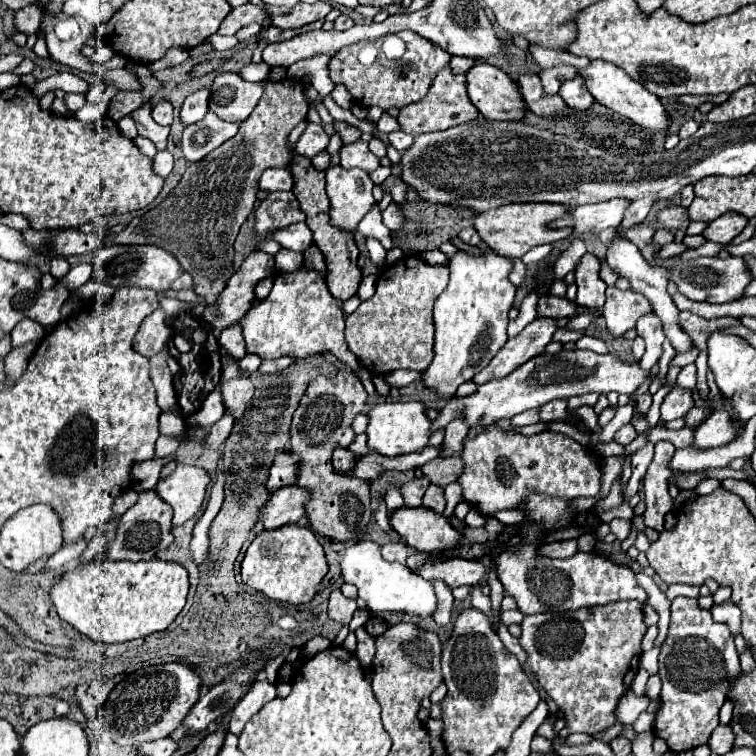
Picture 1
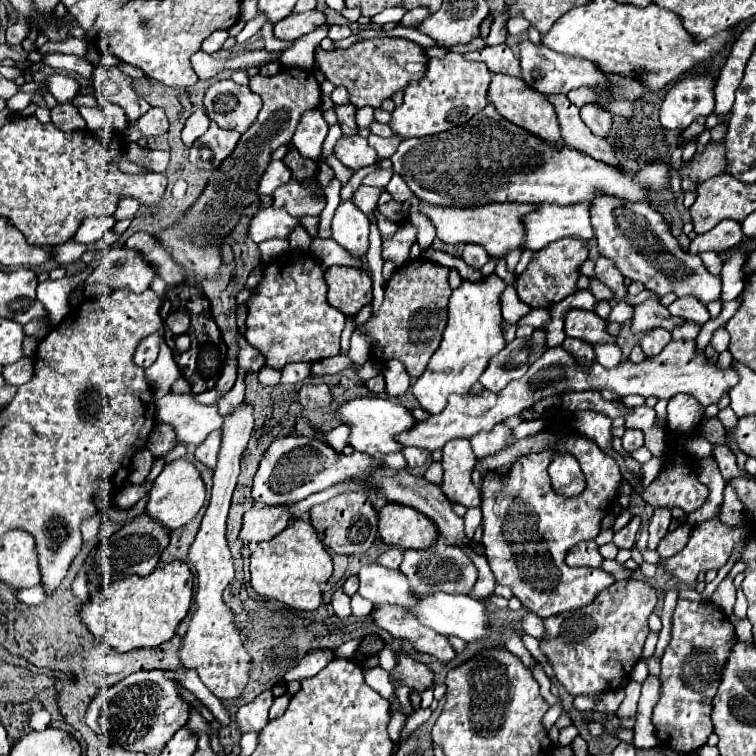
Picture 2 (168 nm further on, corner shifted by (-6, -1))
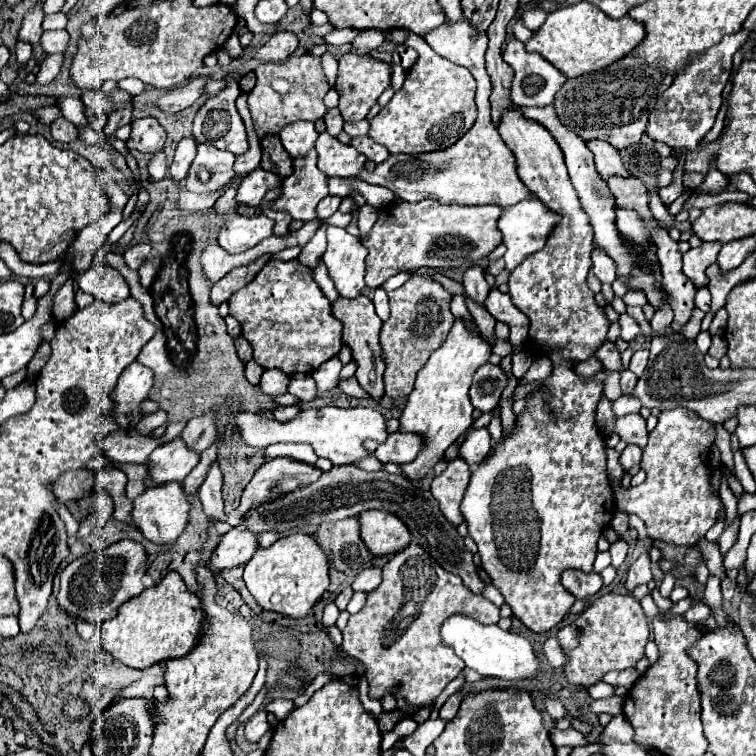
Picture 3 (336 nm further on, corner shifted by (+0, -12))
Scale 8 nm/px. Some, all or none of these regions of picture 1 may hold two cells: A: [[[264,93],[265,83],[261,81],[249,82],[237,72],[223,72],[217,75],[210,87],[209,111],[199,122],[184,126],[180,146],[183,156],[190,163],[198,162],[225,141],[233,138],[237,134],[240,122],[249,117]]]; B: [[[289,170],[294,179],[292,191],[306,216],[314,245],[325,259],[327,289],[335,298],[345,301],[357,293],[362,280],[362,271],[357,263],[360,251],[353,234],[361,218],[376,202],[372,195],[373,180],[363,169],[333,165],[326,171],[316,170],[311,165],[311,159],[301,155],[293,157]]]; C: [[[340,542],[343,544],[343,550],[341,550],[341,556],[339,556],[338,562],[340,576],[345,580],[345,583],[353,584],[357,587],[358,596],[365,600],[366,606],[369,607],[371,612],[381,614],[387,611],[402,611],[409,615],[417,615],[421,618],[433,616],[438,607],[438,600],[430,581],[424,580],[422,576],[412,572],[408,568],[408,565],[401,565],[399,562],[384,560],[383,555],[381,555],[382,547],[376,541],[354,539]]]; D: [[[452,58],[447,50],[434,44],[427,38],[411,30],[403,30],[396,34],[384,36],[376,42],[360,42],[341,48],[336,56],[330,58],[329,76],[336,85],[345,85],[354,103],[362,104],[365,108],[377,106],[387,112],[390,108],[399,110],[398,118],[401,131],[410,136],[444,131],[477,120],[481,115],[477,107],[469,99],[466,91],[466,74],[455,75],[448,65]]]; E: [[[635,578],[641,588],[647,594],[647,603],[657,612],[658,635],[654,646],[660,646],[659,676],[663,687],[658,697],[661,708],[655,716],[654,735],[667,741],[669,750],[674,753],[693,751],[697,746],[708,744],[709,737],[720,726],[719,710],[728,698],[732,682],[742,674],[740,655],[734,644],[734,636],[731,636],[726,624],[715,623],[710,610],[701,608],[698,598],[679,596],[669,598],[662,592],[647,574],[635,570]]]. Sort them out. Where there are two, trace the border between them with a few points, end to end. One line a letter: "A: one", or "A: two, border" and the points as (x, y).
A: two, border (209, 111), (216, 113), (226, 121), (237, 121), (239, 123)
B: two, border (326, 171), (325, 191), (330, 203), (330, 221), (338, 227), (345, 227), (353, 231)
C: one
D: two, border (447, 65), (432, 79), (422, 99), (405, 105), (399, 111)
E: two, border (671, 598), (669, 623), (661, 645)

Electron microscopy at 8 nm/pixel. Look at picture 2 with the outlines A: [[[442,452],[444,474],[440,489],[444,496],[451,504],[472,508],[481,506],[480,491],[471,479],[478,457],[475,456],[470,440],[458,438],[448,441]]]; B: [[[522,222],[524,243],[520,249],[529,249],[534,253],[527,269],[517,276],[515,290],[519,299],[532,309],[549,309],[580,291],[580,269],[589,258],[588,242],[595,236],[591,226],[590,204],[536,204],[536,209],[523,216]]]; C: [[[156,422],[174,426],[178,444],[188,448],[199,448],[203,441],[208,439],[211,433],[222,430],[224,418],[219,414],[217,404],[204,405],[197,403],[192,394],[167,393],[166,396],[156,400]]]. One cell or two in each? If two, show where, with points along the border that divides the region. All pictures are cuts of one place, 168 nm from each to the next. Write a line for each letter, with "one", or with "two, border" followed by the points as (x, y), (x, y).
A: one
B: two, border (588, 241), (580, 236), (573, 235), (570, 238), (552, 240), (534, 252)
C: one

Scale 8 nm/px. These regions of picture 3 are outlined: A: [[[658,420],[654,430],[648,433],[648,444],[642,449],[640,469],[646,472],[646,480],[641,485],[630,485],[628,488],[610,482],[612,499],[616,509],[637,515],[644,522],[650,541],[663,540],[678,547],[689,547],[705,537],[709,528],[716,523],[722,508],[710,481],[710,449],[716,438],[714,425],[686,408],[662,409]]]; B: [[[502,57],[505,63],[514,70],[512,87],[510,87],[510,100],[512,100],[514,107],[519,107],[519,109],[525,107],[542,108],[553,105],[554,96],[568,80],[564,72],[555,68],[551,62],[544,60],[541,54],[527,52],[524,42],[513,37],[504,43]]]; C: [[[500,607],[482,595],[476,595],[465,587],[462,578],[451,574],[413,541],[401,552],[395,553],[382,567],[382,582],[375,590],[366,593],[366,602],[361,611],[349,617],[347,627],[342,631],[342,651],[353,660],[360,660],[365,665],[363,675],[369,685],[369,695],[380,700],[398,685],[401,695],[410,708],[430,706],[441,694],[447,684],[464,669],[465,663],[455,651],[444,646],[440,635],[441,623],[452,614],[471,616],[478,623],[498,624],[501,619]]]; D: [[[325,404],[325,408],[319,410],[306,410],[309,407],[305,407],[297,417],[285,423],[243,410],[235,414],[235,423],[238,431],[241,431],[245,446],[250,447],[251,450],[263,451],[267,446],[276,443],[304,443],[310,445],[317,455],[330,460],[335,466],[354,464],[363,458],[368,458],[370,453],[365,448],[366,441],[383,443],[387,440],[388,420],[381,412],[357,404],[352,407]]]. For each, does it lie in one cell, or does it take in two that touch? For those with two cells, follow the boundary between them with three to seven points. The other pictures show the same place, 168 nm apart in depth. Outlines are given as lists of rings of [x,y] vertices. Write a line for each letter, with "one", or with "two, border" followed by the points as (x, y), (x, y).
A: one
B: one
C: one
D: one

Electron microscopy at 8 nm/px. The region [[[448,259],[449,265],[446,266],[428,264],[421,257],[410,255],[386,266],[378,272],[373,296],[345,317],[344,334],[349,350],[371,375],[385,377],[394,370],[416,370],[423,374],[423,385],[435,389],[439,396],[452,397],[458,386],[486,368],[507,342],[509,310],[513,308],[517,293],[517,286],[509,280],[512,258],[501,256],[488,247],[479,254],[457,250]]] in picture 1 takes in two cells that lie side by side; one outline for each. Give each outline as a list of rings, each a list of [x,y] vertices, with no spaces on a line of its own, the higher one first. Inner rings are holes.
[[[492,248],[480,250],[479,254],[469,254],[465,250],[457,250],[449,259],[450,277],[448,286],[434,302],[434,358],[427,370],[423,371],[422,384],[435,389],[442,397],[455,396],[455,392],[464,382],[469,382],[487,367],[499,349],[508,339],[508,325],[510,324],[509,310],[513,308],[517,286],[509,280],[509,273],[513,268],[512,258],[497,254]]]
[[[410,255],[378,273],[373,296],[345,317],[349,350],[374,376],[385,377],[399,369],[423,373],[434,358],[434,302],[448,286],[450,270],[445,264],[428,264]]]

